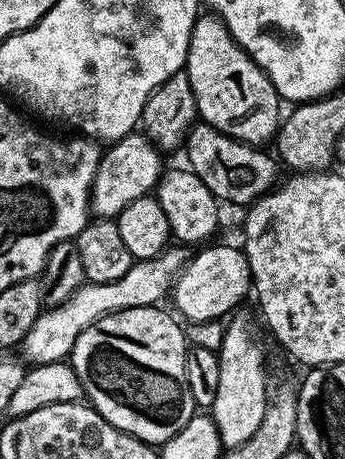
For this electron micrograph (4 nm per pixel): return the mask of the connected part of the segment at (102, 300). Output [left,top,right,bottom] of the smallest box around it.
[20,249,184,365]

